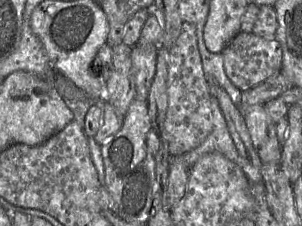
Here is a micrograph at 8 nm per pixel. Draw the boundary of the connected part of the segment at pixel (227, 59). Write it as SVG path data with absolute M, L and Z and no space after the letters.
M239 32L222 54L226 75L242 92L282 71L282 48L276 39Z

